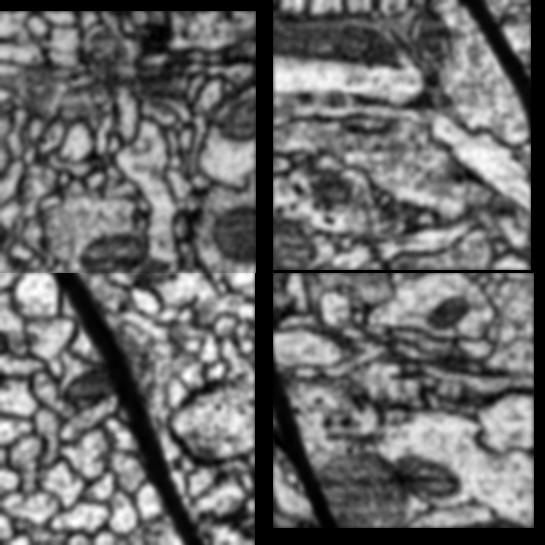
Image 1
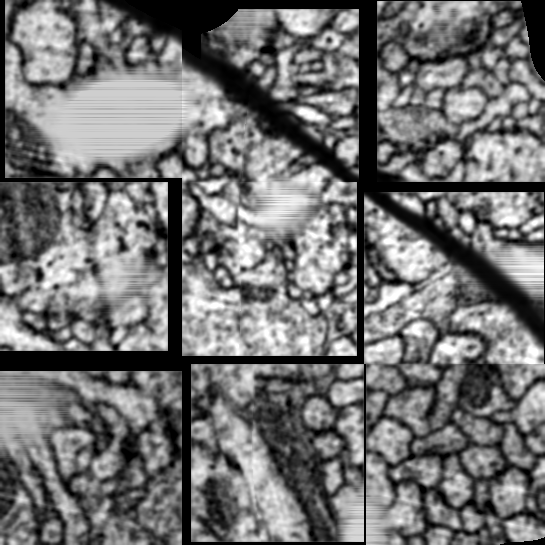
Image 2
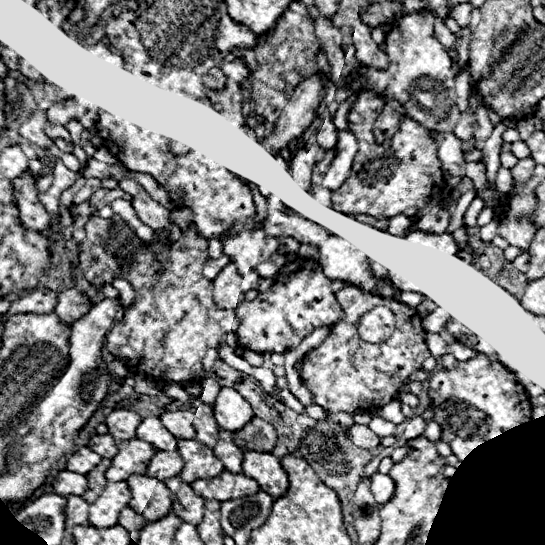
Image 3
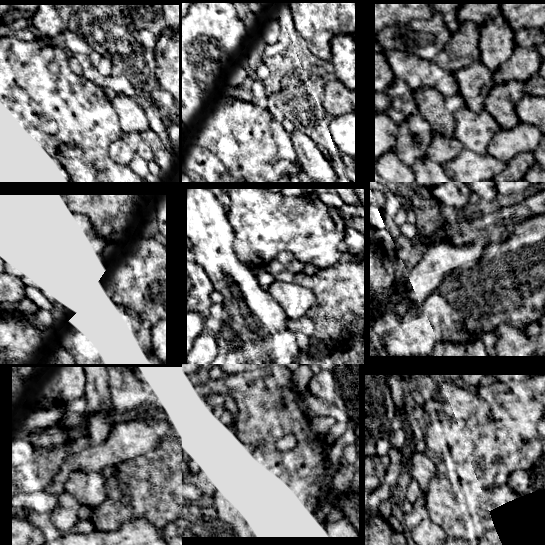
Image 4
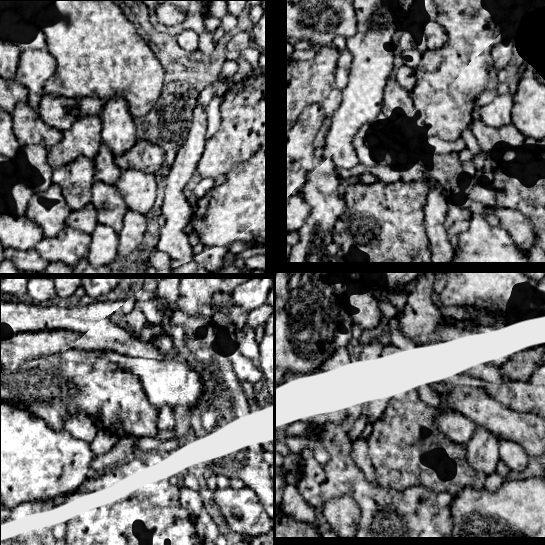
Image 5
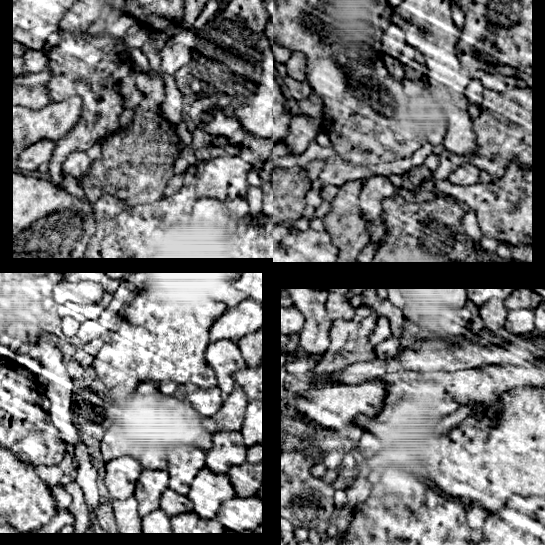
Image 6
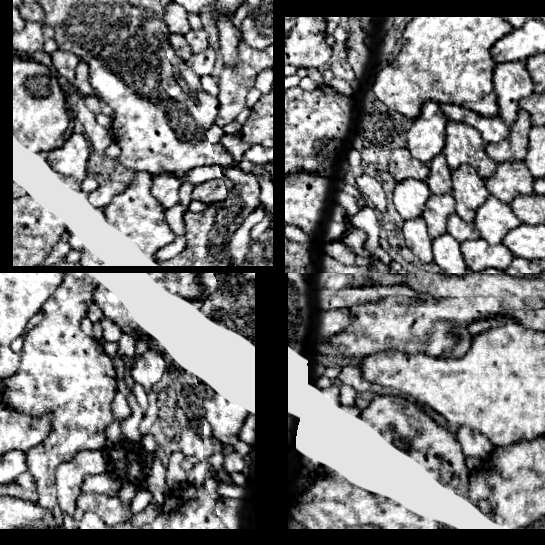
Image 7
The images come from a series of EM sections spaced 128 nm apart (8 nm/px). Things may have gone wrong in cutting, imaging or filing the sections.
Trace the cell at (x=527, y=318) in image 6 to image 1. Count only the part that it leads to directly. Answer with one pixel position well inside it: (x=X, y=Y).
(x=331, y=5)

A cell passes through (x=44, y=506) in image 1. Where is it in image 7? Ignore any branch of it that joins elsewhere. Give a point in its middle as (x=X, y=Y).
(x=531, y=242)

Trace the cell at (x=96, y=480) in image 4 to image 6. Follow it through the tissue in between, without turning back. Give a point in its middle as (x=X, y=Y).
(x=78, y=162)

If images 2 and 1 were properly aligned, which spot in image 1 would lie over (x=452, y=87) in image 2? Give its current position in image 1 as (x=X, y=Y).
(x=99, y=63)

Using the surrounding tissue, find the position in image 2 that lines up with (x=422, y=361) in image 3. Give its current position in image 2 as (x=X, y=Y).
(x=412, y=203)

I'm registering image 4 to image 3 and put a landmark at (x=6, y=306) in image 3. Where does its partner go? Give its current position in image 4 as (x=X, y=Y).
(x=470, y=382)

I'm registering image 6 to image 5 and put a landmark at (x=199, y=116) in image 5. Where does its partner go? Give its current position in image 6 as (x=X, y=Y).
(x=59, y=398)

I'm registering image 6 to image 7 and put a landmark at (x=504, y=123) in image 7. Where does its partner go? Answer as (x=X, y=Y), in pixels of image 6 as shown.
(x=221, y=401)

